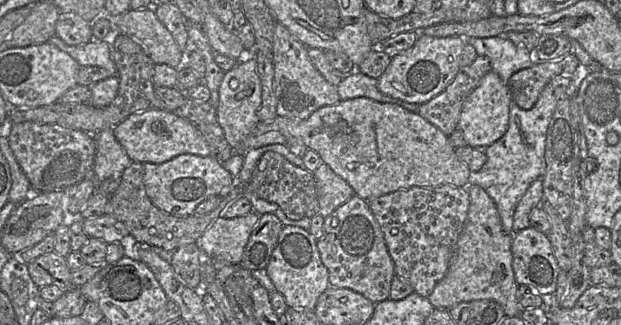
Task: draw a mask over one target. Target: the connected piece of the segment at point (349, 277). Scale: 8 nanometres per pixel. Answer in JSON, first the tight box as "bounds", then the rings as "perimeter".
{"bounds":[316,195,394,303],"perimeter":[[[354,195],[324,219],[321,237],[316,241],[323,265],[329,274],[329,284],[337,288],[348,288],[374,303],[389,298],[394,264],[387,250],[383,233],[369,207],[369,202]]]}

